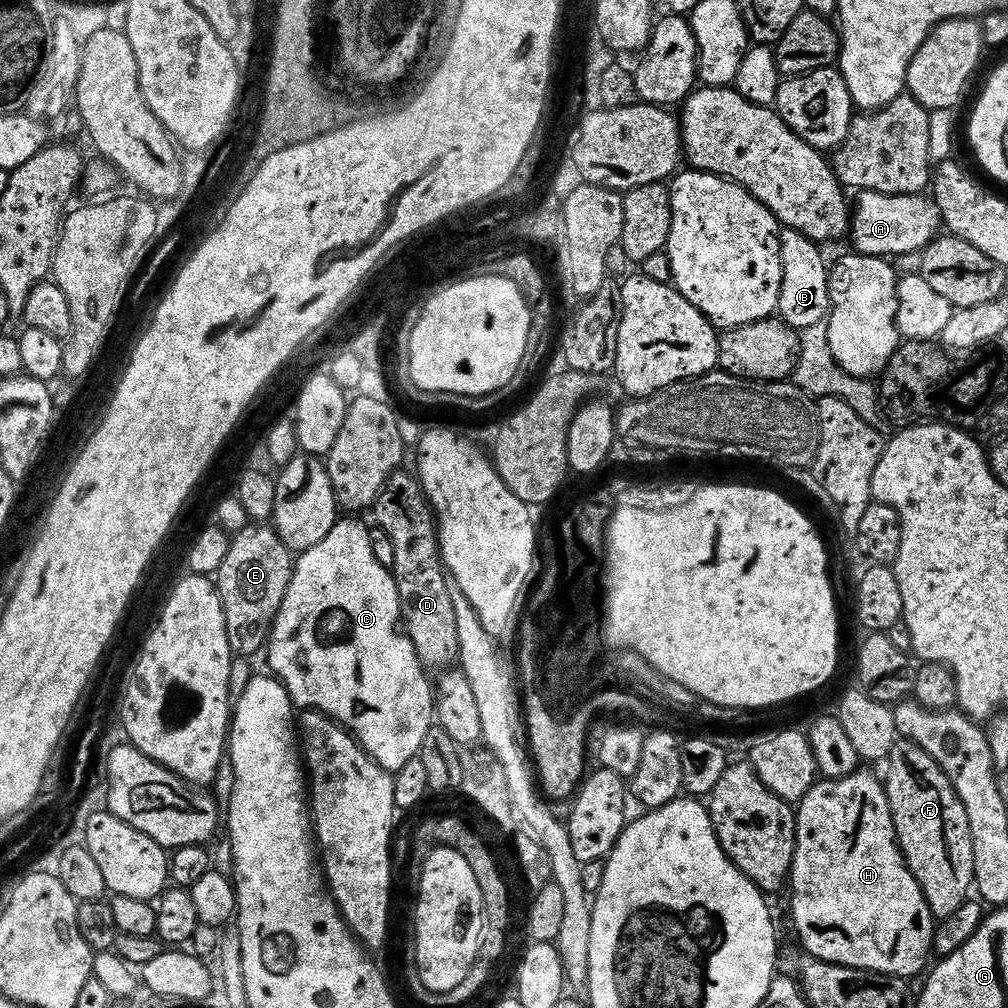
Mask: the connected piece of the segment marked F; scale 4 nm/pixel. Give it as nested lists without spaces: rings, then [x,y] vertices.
[[[897,742],[890,750],[886,767],[882,783],[890,802],[900,853],[914,874],[933,917],[937,921],[950,918],[950,914],[973,895],[976,883],[974,842],[970,838],[966,806],[962,806],[950,778],[946,778],[938,762],[916,744]]]

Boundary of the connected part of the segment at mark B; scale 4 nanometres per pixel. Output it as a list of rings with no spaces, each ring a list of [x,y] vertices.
[[[784,228],[780,233],[780,253],[782,254],[782,294],[780,295],[779,319],[790,327],[801,330],[825,323],[832,310],[830,298],[829,261],[824,261],[820,253],[821,245],[806,238],[801,232]]]

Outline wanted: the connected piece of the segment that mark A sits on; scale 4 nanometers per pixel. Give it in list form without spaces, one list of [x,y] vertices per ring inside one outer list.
[[[861,192],[855,197],[850,212],[850,241],[862,256],[897,258],[919,254],[936,239],[942,228],[935,199],[927,195],[887,196],[877,192]]]

